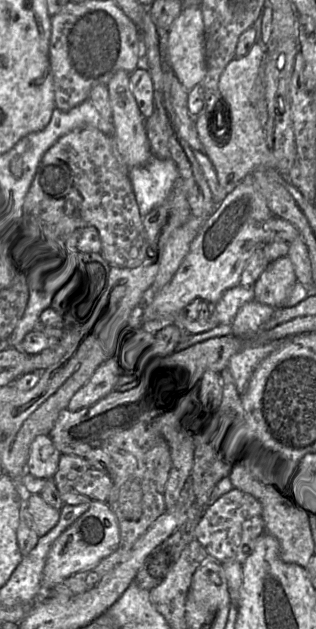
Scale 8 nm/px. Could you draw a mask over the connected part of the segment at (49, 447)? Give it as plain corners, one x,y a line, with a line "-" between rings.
38,435
30,445
28,472
37,478
53,478
61,455
49,435

